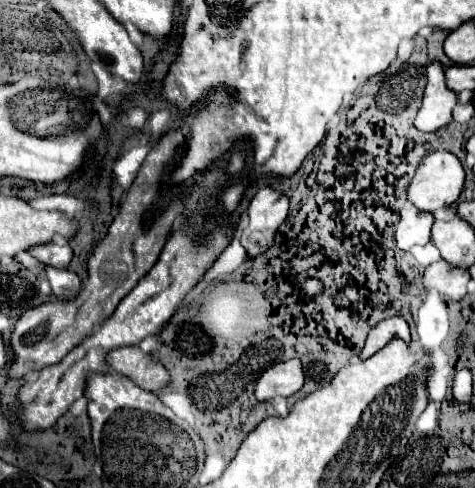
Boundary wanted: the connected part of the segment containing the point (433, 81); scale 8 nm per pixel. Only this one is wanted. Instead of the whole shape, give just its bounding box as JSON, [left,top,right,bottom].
[415,60,457,132]

